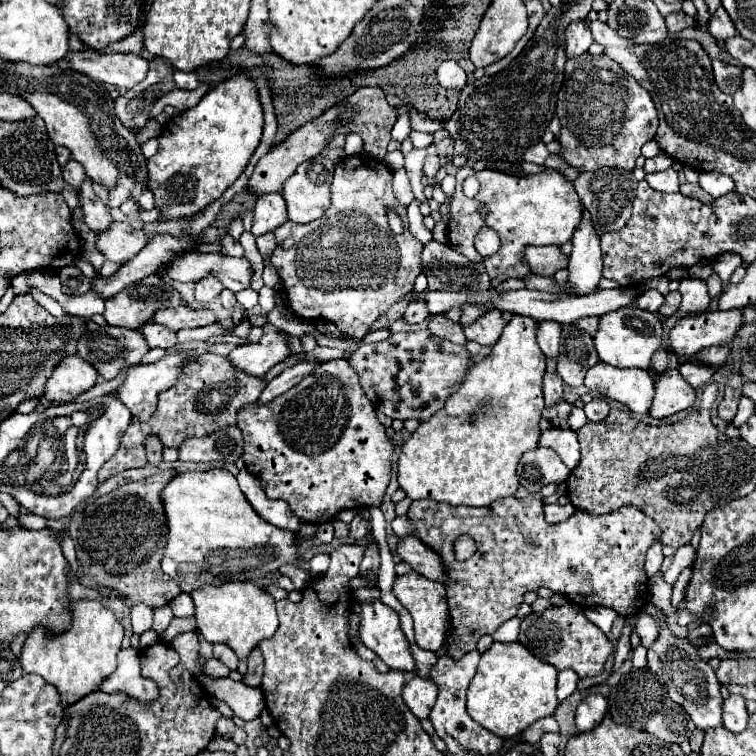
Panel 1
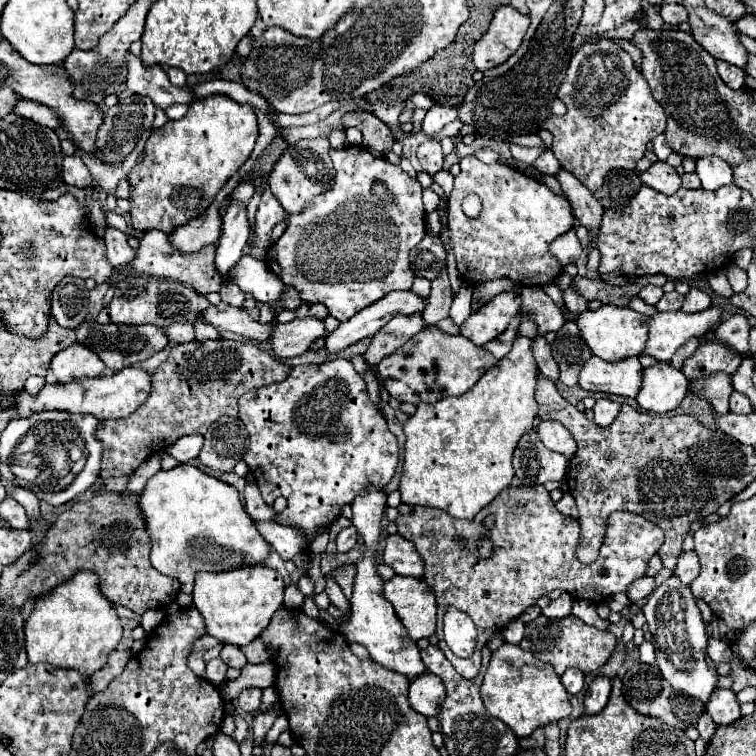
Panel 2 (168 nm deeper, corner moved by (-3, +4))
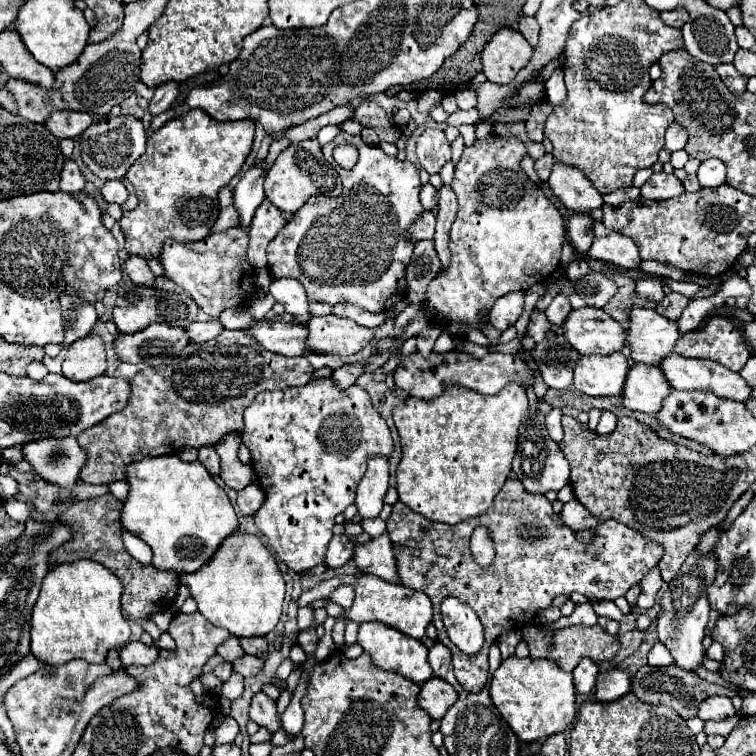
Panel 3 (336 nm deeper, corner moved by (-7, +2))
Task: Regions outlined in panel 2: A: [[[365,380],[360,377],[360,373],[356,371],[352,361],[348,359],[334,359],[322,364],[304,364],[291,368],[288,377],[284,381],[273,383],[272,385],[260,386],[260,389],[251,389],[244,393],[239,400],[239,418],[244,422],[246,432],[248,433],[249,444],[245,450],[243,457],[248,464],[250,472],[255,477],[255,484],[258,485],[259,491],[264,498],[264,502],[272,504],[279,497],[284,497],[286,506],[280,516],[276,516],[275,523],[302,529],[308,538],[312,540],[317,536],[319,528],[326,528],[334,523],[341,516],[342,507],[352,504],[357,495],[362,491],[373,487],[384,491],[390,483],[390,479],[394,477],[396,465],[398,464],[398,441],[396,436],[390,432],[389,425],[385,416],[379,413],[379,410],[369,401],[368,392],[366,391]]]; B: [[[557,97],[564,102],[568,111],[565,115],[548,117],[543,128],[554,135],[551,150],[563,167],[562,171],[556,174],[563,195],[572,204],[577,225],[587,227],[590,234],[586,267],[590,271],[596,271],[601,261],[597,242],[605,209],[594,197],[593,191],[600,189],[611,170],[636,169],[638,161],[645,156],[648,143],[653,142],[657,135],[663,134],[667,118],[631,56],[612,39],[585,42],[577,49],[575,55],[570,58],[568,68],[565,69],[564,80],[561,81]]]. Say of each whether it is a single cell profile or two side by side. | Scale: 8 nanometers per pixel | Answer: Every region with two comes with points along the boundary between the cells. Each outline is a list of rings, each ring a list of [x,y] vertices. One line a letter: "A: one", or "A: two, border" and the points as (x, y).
A: one
B: two, border (563, 169), (571, 172), (592, 191)

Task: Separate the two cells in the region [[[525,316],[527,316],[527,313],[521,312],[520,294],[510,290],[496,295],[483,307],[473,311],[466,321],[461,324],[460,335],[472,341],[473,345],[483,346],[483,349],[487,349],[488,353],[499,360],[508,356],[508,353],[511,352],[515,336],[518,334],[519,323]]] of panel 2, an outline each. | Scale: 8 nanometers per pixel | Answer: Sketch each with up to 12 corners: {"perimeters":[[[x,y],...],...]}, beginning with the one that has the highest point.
{"perimeters":[[[520,294],[496,295],[464,321],[460,335],[483,346],[521,312]],[[527,313],[513,317],[508,329],[483,345],[497,360],[508,356]]]}

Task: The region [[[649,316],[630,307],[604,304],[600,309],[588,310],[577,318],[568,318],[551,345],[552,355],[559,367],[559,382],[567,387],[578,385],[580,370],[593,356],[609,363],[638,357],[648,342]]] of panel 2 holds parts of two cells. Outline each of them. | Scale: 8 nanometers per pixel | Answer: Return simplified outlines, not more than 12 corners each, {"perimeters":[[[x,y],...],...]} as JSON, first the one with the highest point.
{"perimeters":[[[604,304],[574,319],[593,356],[638,357],[649,316]],[[574,319],[556,333],[551,350],[559,382],[578,385],[593,354]]]}

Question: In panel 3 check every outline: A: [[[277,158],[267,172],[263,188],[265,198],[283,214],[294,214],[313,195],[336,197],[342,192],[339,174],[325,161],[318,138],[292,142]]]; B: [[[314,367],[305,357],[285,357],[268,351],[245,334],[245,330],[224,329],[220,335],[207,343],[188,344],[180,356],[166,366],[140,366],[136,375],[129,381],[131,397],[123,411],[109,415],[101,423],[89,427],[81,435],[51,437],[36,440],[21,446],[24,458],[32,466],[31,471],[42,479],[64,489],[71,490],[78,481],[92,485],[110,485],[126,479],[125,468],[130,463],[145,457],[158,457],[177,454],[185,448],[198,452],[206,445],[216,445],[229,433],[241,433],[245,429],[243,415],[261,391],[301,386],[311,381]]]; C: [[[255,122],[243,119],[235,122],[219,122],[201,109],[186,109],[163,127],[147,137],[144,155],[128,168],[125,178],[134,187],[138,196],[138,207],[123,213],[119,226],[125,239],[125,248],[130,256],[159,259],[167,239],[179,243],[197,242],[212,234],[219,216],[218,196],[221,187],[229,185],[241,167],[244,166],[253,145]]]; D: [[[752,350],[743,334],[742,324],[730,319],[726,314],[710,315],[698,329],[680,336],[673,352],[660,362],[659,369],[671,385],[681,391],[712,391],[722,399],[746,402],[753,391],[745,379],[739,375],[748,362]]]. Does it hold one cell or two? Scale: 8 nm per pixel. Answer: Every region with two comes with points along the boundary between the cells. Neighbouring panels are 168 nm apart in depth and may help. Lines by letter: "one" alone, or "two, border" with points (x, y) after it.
A: one
B: two, border (76, 437), (76, 441), (83, 448), (86, 455), (85, 463), (79, 470), (79, 480)
C: one
D: two, border (673, 352), (688, 357), (706, 358), (719, 362), (732, 371), (738, 372)

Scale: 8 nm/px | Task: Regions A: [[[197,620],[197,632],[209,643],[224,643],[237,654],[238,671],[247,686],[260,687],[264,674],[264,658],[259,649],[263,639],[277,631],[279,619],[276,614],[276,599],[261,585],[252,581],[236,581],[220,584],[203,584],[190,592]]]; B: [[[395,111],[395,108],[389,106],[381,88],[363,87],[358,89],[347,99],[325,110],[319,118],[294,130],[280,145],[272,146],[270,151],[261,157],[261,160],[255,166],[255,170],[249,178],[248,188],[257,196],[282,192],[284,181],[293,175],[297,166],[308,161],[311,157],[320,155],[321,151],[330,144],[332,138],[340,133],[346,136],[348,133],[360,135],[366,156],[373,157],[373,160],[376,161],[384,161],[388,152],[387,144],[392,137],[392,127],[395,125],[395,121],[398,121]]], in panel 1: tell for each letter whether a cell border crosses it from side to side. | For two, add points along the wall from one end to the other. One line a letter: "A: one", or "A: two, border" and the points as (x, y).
A: two, border (258, 646), (255, 646), (246, 656), (246, 672), (244, 676)
B: one

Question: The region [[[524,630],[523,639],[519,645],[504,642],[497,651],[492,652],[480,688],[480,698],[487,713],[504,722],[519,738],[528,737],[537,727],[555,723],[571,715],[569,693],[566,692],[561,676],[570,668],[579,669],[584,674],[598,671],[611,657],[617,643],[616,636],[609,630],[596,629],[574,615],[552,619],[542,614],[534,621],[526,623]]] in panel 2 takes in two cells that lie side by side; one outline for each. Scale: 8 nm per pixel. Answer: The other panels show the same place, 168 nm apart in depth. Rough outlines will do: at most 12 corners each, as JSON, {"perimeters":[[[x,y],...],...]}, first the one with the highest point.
{"perimeters":[[[539,615],[519,646],[558,676],[598,671],[617,638],[568,615]],[[506,642],[480,692],[519,738],[572,712],[552,665]]]}

